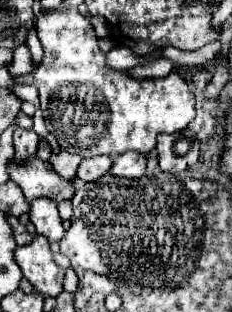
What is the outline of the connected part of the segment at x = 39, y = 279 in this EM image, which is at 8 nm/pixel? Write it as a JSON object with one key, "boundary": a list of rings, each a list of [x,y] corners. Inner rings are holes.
{"boundary":[[[36,235],[30,245],[16,249],[16,263],[22,269],[22,275],[34,285],[36,293],[58,295],[62,291],[64,269],[54,263],[50,243],[46,237]]]}

